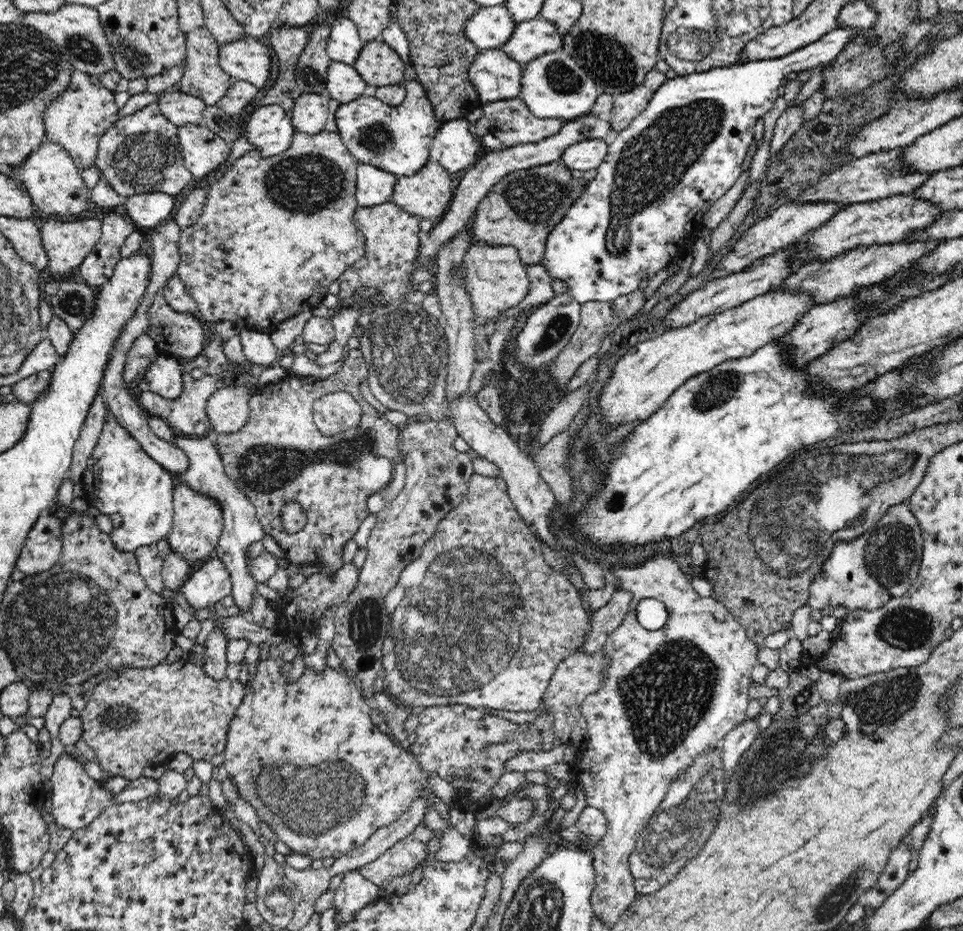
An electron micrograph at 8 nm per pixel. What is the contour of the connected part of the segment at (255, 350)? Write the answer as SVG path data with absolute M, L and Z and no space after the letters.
M240 327L238 333L248 362L268 366L283 355L273 344L269 332Z

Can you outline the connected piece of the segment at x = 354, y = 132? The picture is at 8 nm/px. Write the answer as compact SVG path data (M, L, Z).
M405 81L405 100L398 105L391 106L377 97L360 97L350 103L341 103L335 115L338 125L338 134L350 154L362 164L370 164L383 171L391 172L397 176L412 176L429 162L429 150L434 136L440 130L443 122L434 115L434 107L426 95L426 90L417 81Z

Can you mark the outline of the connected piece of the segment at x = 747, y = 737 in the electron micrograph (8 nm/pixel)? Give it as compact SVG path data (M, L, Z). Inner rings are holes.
M748 720L738 725L723 738L720 747L722 765L724 765L724 782L728 782L734 774L738 761L758 735L758 723Z

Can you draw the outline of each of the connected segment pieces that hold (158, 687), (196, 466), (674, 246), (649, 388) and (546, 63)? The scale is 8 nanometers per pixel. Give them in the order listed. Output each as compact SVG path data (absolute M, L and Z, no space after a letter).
M164 660L150 668L126 669L118 680L108 680L98 684L90 693L85 693L88 701L80 714L82 738L96 752L97 762L104 770L119 774L128 780L142 776L144 768L166 764L178 752L185 752L195 760L212 760L223 753L230 723L247 696L246 687L240 682L230 682L226 677L222 682L210 678L203 667L194 663Z
M208 435L205 436L174 436L171 441L180 448L188 457L188 468L184 472L178 472L176 476L177 483L188 485L197 493L202 493L212 497L219 505L223 514L223 529L215 548L214 556L218 557L231 576L231 596L233 597L237 608L244 617L252 614L254 598L257 596L257 583L250 575L249 549L253 543L261 541L266 536L266 531L260 521L257 519L256 509L253 501L238 488L238 485L225 473L223 460L218 455L214 439Z
M837 26L820 40L783 57L668 79L656 90L642 114L610 137L608 154L597 168L597 176L586 181L582 198L574 202L574 208L548 235L541 263L551 278L565 280L569 295L581 304L590 300L608 302L634 292L644 278L651 278L673 260L688 254L694 236L703 229L704 214L738 180L746 150L755 139L756 120L773 108L784 76L800 70L812 71L819 64L830 66L846 44L858 37L868 38L868 32L866 28Z
M770 291L736 308L703 316L692 324L668 329L654 339L635 344L616 362L606 386L600 390L598 407L601 428L608 432L633 424L635 420L650 418L689 378L709 371L726 360L751 356L766 343L776 343L780 336L794 328L810 306L812 301L806 293Z
M562 48L543 54L524 65L522 94L519 98L524 100L530 112L538 118L557 118L567 122L590 115L600 93L596 82Z

